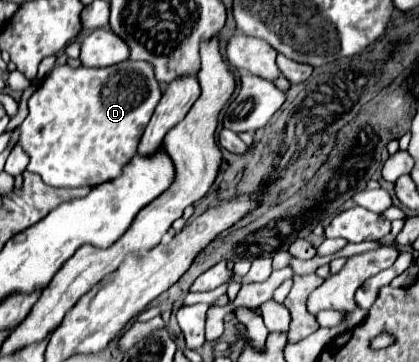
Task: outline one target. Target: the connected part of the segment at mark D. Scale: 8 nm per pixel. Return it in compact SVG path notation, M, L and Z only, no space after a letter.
M122 61L118 65L112 65L112 67L106 67L106 69L90 69L90 67L78 67L78 69L72 69L68 65L62 65L62 67L54 67L48 75L48 79L44 77L42 85L38 87L38 91L28 99L28 117L24 119L24 123L20 125L20 145L24 147L24 151L30 155L30 163L28 163L28 171L30 173L36 173L42 177L42 181L50 187L96 187L104 181L110 181L110 179L116 179L122 171L122 167L136 155L138 151L138 143L140 143L140 137L144 133L144 127L148 125L158 101L160 101L162 93L160 93L160 87L158 87L158 81L154 79L154 71L152 71L152 65L150 63L144 63L144 61Z

